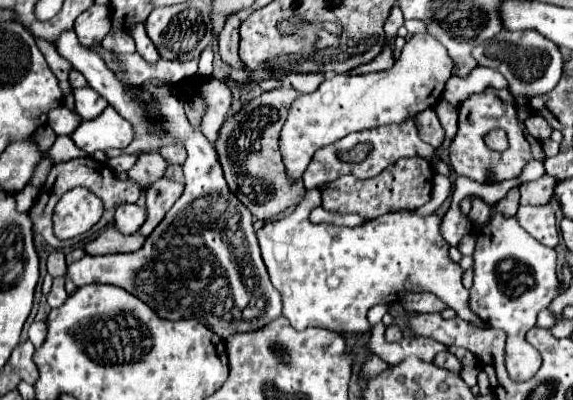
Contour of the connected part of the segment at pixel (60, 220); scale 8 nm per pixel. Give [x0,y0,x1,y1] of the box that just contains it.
[54,189,102,239]

